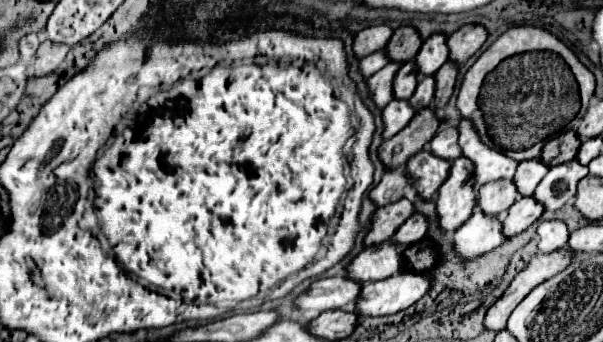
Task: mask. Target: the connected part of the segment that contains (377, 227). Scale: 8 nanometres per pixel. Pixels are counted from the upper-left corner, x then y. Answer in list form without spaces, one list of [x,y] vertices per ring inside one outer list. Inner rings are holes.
[[[406,198],[394,202],[394,204],[388,204],[388,206],[382,206],[378,208],[376,216],[374,216],[374,222],[372,222],[372,230],[368,232],[364,244],[366,246],[372,246],[372,244],[378,244],[378,242],[384,242],[384,240],[390,240],[394,236],[394,232],[414,214],[414,204]]]

